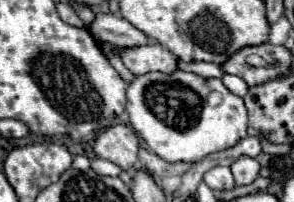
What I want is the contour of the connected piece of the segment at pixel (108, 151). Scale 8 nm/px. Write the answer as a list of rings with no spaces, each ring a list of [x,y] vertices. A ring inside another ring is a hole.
[[[115,124],[95,138],[93,150],[99,158],[115,162],[123,170],[133,170],[139,160],[139,136],[129,124]]]

